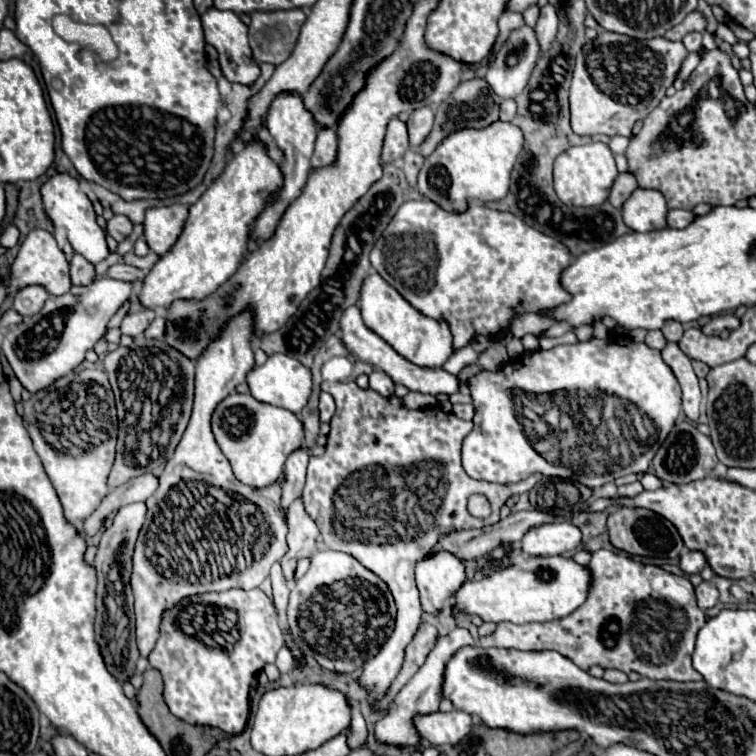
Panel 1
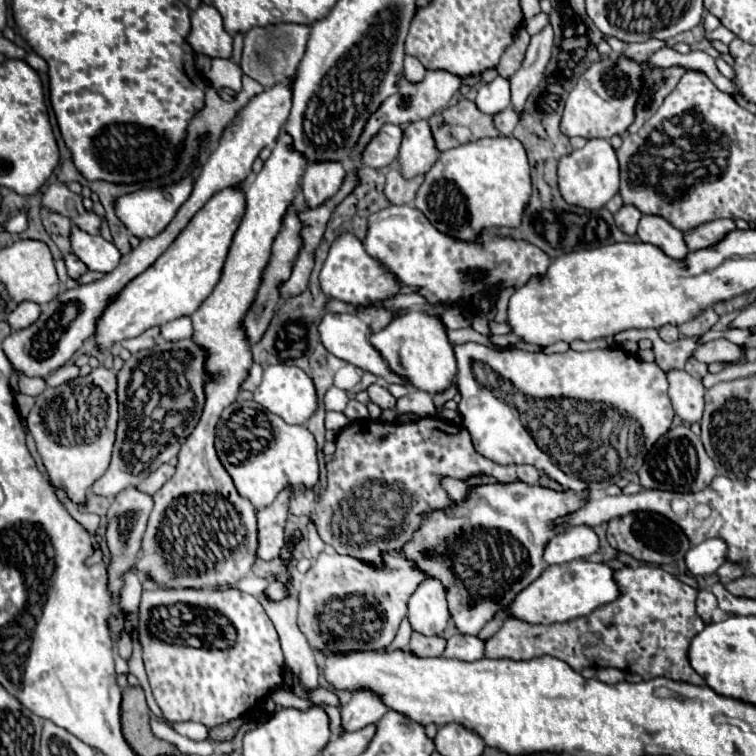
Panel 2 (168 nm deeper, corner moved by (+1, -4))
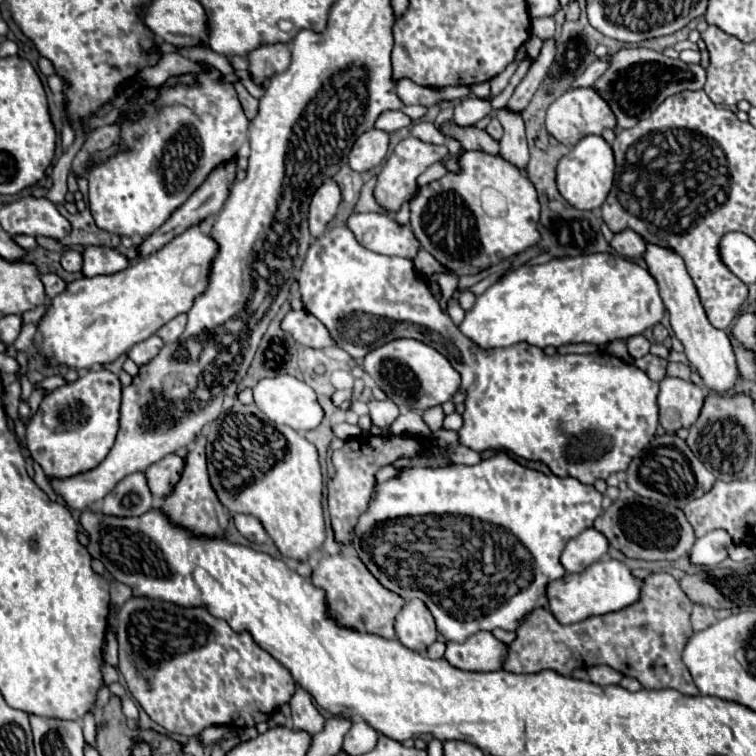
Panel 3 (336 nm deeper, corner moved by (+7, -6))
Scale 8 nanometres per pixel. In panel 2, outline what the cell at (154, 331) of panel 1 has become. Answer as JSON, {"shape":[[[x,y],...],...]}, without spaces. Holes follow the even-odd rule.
{"shape":[[[179,317],[175,321],[161,325],[161,337],[165,341],[181,341],[181,339],[189,339],[191,335],[193,335],[193,327],[189,317]]]}

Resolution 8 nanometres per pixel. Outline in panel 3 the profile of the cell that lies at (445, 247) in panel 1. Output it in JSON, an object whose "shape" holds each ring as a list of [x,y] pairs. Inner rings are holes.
{"shape":[[[355,213],[347,219],[347,227],[355,233],[359,243],[383,255],[401,255],[413,259],[419,249],[409,227],[397,225],[385,213]]]}

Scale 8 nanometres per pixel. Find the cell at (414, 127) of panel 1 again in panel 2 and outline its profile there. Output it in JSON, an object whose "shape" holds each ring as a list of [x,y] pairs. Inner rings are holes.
{"shape":[[[425,119],[409,123],[409,127],[403,131],[403,143],[399,149],[399,161],[401,161],[399,169],[403,177],[415,177],[419,173],[427,173],[435,163],[435,159],[437,149],[429,123]]]}

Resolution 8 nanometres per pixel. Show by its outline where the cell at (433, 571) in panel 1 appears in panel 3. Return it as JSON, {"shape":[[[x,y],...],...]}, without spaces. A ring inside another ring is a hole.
{"shape":[[[419,599],[407,601],[405,607],[399,611],[395,619],[395,631],[399,641],[407,649],[417,653],[425,653],[427,647],[437,639],[435,621],[425,603]]]}

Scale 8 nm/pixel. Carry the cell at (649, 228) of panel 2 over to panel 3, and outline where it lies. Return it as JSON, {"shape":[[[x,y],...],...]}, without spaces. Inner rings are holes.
{"shape":[[[647,245],[645,251],[645,263],[649,267],[649,273],[653,275],[653,279],[657,281],[659,287],[659,295],[665,303],[665,309],[669,313],[669,321],[671,321],[671,329],[675,333],[675,337],[683,343],[683,353],[687,355],[689,363],[697,369],[703,385],[707,387],[707,391],[717,393],[717,395],[725,395],[729,389],[735,387],[737,379],[739,379],[739,369],[737,369],[737,361],[733,355],[733,347],[731,341],[727,337],[725,331],[715,329],[705,311],[703,305],[699,301],[697,289],[685,269],[683,259],[671,251],[671,249],[663,249],[657,245]]]}

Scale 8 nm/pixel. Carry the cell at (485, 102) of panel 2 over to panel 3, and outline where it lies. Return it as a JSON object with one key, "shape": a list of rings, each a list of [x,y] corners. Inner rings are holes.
{"shape":[[[469,97],[469,99],[463,99],[463,101],[455,103],[453,123],[459,125],[459,127],[469,127],[475,121],[479,121],[481,117],[485,117],[487,113],[489,113],[489,101]]]}

